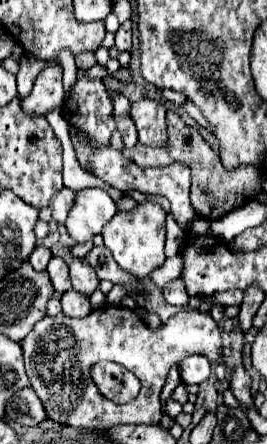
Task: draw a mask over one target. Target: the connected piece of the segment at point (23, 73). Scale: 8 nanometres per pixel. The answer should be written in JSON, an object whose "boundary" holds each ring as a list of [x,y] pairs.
{"boundary":[[[24,55],[21,60],[21,68],[17,72],[17,90],[19,90],[19,96],[25,96],[31,92],[33,88],[33,82],[37,78],[37,74],[51,66],[53,62],[51,60],[39,60],[39,58],[34,58],[31,55]]]}

